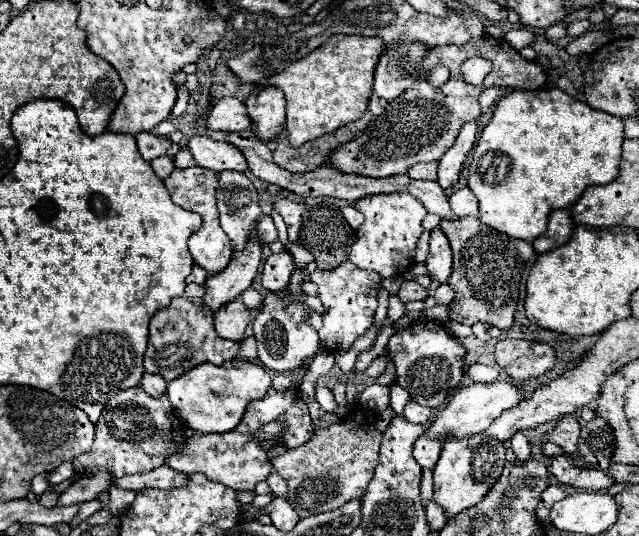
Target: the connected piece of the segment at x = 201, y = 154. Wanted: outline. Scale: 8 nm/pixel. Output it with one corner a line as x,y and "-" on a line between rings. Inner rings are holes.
194,135
188,141
188,147
196,159
196,163
204,169
212,171
248,171
248,163
244,155
234,145
224,141
212,141
206,135

